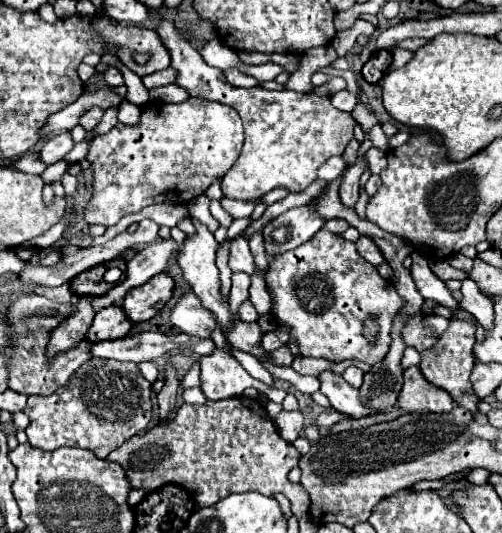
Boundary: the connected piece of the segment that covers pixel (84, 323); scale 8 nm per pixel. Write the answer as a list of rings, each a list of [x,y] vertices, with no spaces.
[[[78,297],[78,301],[80,301],[80,309],[76,309],[76,313],[68,317],[68,321],[62,321],[52,331],[50,345],[48,345],[48,357],[74,347],[78,341],[86,337],[86,331],[90,329],[96,313],[92,313],[92,297]]]

